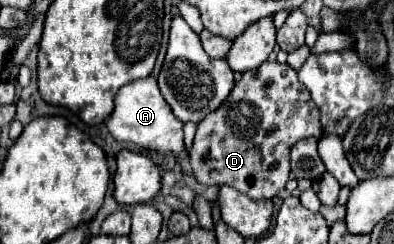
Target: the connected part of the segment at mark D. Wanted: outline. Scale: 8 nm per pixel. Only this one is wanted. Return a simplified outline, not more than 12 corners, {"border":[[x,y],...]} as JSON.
{"border":[[263,62],[197,128],[203,184],[273,198],[321,138],[287,64]]}

